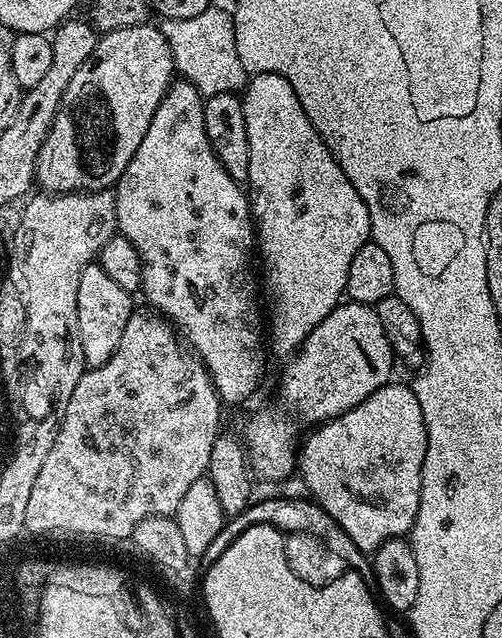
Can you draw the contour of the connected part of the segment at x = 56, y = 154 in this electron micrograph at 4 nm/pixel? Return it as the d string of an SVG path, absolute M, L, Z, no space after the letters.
M148 22L137 26L125 26L99 36L99 44L81 70L73 74L61 106L53 118L53 126L35 159L34 183L45 192L102 192L114 189L119 183L129 158L137 154L153 114L167 93L176 75L174 54L159 26Z

